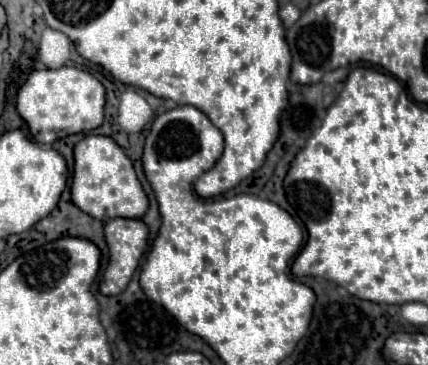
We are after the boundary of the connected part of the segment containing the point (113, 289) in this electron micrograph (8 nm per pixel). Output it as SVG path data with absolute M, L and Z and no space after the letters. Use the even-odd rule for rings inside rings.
M115 218L105 222L105 238L111 250L111 262L103 272L99 290L105 296L121 294L135 274L149 242L149 226L143 220Z

